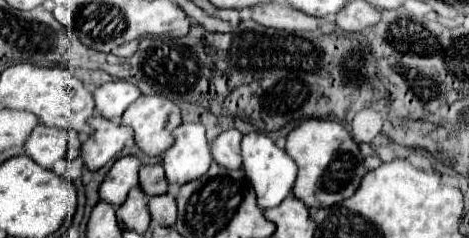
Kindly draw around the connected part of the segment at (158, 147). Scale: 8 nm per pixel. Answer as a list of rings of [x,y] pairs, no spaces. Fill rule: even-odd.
[[[141,95],[123,113],[121,123],[133,127],[135,143],[155,157],[173,145],[173,131],[181,125],[181,109],[161,95]]]

